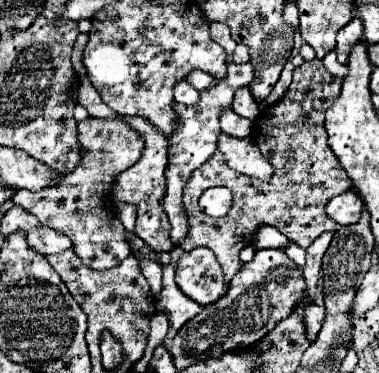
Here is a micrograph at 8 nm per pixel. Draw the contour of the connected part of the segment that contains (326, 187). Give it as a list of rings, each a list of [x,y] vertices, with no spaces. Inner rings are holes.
[[[319,58],[307,60],[301,66],[297,66],[293,70],[293,82],[289,86],[289,90],[285,92],[285,96],[275,102],[273,106],[269,106],[267,110],[263,110],[259,114],[259,118],[253,124],[253,136],[255,142],[259,144],[263,158],[271,162],[271,166],[275,168],[275,174],[271,176],[269,182],[261,182],[261,180],[240,174],[235,170],[229,170],[223,164],[223,156],[221,152],[215,152],[201,168],[195,170],[195,174],[191,174],[189,182],[185,184],[183,190],[183,204],[189,210],[189,236],[185,238],[185,242],[181,242],[179,246],[183,246],[183,250],[191,250],[195,246],[205,246],[209,250],[213,250],[213,254],[217,256],[217,260],[223,266],[223,274],[227,280],[231,280],[235,276],[235,272],[241,268],[241,260],[239,260],[239,252],[251,244],[251,236],[255,232],[255,228],[259,224],[271,224],[275,226],[281,234],[285,234],[289,240],[297,242],[301,248],[307,248],[319,234],[323,232],[333,232],[337,228],[337,222],[331,220],[325,214],[325,204],[351,188],[351,180],[345,174],[345,170],[341,168],[339,160],[335,158],[333,150],[329,148],[327,142],[327,130],[325,130],[325,112],[327,108],[333,104],[333,100],[339,96],[341,90],[341,78],[335,78],[327,72],[327,68],[323,66],[323,62]],[[209,186],[225,186],[229,188],[233,194],[233,205],[227,215],[221,218],[209,218],[205,212],[201,212],[197,200],[203,194],[203,190],[207,190]]]

